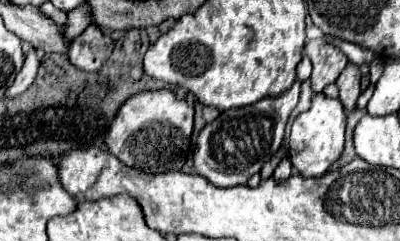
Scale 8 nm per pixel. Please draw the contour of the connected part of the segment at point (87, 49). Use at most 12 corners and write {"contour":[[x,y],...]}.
{"contour":[[90,24],[70,42],[68,58],[96,72],[114,42]]}

